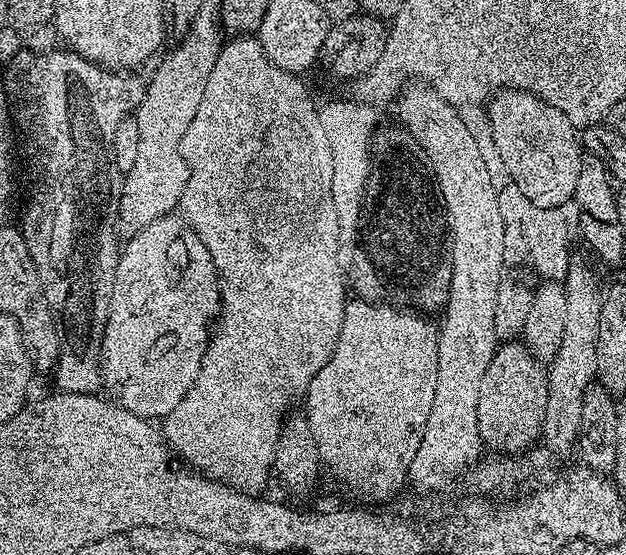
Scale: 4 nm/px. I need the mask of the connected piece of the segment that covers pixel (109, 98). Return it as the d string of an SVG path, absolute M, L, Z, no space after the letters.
M21 50L7 61L4 72L4 84L2 90L8 95L10 105L10 120L14 125L15 135L18 137L18 148L24 151L24 160L28 163L28 176L32 179L32 193L28 196L28 205L24 208L24 224L22 231L26 238L26 250L30 250L30 258L34 262L36 272L40 276L40 282L44 285L44 297L48 303L48 309L56 317L56 326L60 330L60 353L54 369L56 376L55 387L61 392L73 392L74 394L96 394L102 388L102 338L106 334L106 318L110 310L110 298L112 297L112 283L116 277L116 267L120 261L121 245L116 245L116 232L118 233L118 217L120 215L120 194L118 191L118 169L114 163L116 159L116 143L114 142L114 130L118 130L118 122L122 122L127 116L133 115L140 107L146 87L145 77L132 70L105 70L101 65L87 60L85 56L79 56L77 52L63 50L64 52L28 52Z

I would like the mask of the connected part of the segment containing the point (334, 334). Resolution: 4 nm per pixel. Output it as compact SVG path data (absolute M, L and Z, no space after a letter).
M237 36L229 39L227 43L221 47L218 54L218 62L214 62L214 70L210 70L210 79L206 81L206 94L202 94L202 103L198 106L198 114L194 114L190 126L186 126L186 134L182 134L182 142L180 143L180 153L182 158L188 162L188 185L184 191L184 197L180 199L180 208L182 209L183 219L188 225L196 231L198 238L202 238L202 242L206 246L206 250L210 250L210 258L216 267L216 274L220 277L220 311L218 319L215 321L214 327L211 329L208 337L208 349L202 360L202 366L198 370L198 378L194 378L194 386L186 394L186 398L182 398L182 402L178 402L178 406L174 406L174 410L169 416L163 417L162 435L169 448L187 467L203 474L205 477L221 482L227 482L232 486L248 486L244 484L264 484L268 480L268 472L273 471L274 461L276 458L276 447L278 446L278 438L280 431L284 425L286 417L289 415L292 403L296 399L303 397L307 393L310 382L314 378L314 374L318 374L318 370L322 370L322 366L326 366L326 362L330 362L330 354L334 354L334 346L338 342L338 334L342 330L342 318L344 317L344 305L346 303L346 295L344 296L344 288L346 292L346 272L340 269L340 251L342 245L340 243L340 227L338 226L338 210L334 210L334 154L330 154L330 141L326 139L326 130L322 130L322 118L320 117L320 108L318 104L312 101L312 96L308 93L308 88L303 84L301 77L294 72L287 72L278 66L274 66L274 62L270 62L270 58L266 58L266 54L262 50L259 39L252 36Z

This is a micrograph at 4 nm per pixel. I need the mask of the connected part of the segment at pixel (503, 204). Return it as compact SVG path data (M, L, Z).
M505 183L499 189L498 210L502 210L504 227L504 254L510 264L510 272L520 279L520 284L501 283L498 290L498 310L494 310L494 326L497 337L516 338L521 335L526 314L534 302L534 283L531 276L540 276L541 281L563 281L568 272L568 220L559 208L534 206L517 184Z

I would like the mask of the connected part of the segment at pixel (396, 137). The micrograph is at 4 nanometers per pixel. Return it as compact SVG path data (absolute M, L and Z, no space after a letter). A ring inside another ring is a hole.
M395 126L389 132L375 133L370 145L370 164L365 201L376 200L376 209L367 213L362 235L355 245L350 268L350 288L361 300L395 302L424 314L439 313L448 302L450 278L452 277L452 253L448 238L448 221L438 195L438 185L432 174L432 163L426 158L426 150L403 126Z

